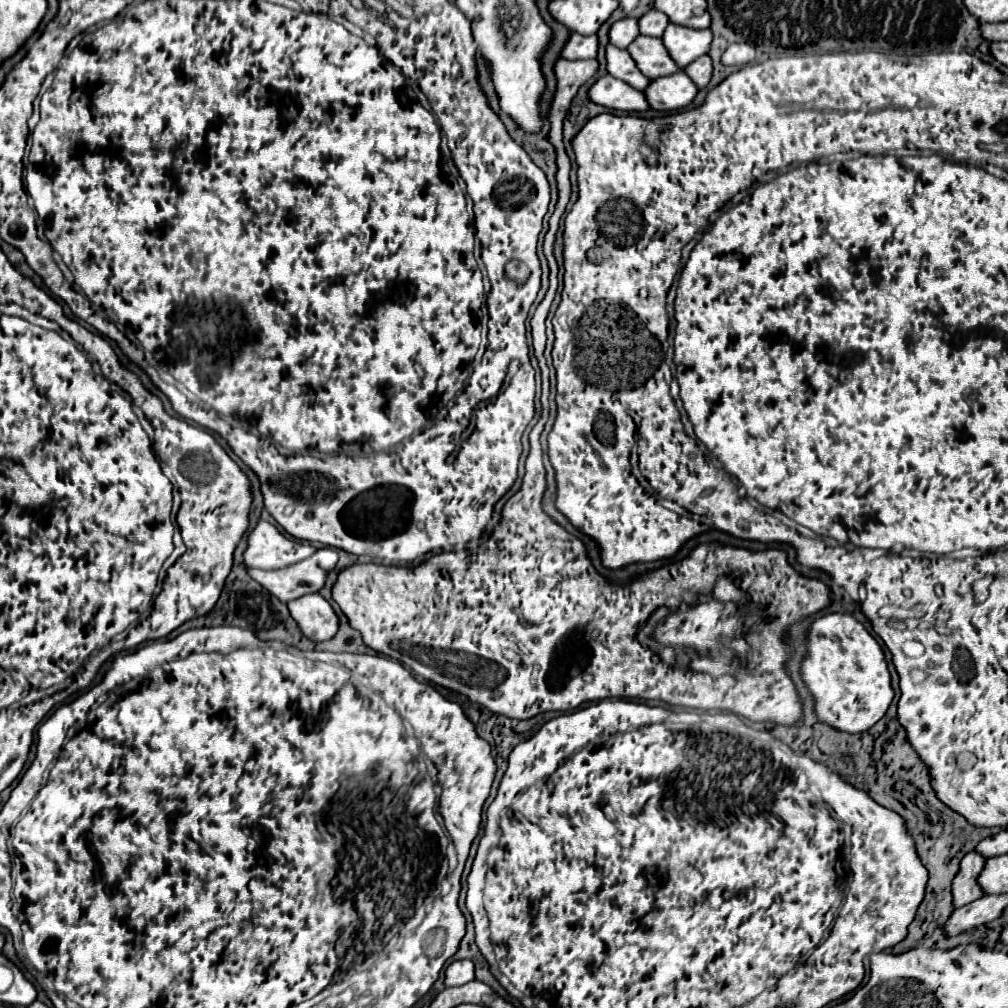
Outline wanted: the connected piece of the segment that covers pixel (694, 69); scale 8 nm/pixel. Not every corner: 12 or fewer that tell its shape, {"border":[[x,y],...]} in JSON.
{"border":[[707,54],[685,68],[685,74],[705,88],[713,66]]}

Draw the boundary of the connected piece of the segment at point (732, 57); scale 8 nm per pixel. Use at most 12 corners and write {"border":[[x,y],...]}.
{"border":[[731,44],[721,56],[727,66],[755,60],[749,44]]}

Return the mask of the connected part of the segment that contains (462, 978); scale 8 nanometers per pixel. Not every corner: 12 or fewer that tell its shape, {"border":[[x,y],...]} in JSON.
{"border":[[455,960],[445,970],[445,986],[475,980],[471,960]]}

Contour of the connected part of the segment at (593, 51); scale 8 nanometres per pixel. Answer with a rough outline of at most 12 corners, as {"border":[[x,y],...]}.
{"border":[[571,32],[561,58],[597,56],[597,36]]}

